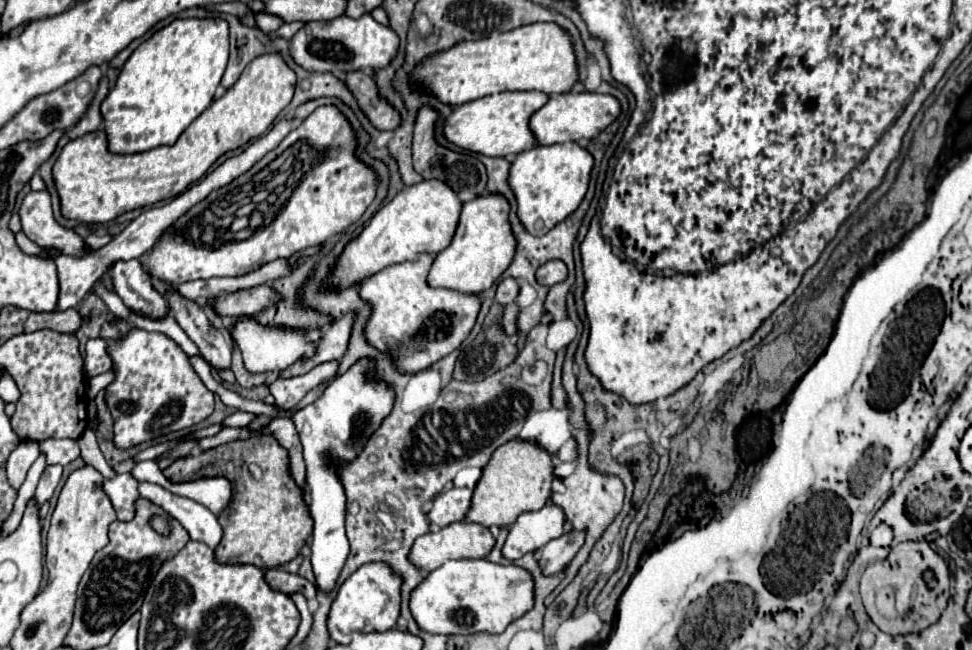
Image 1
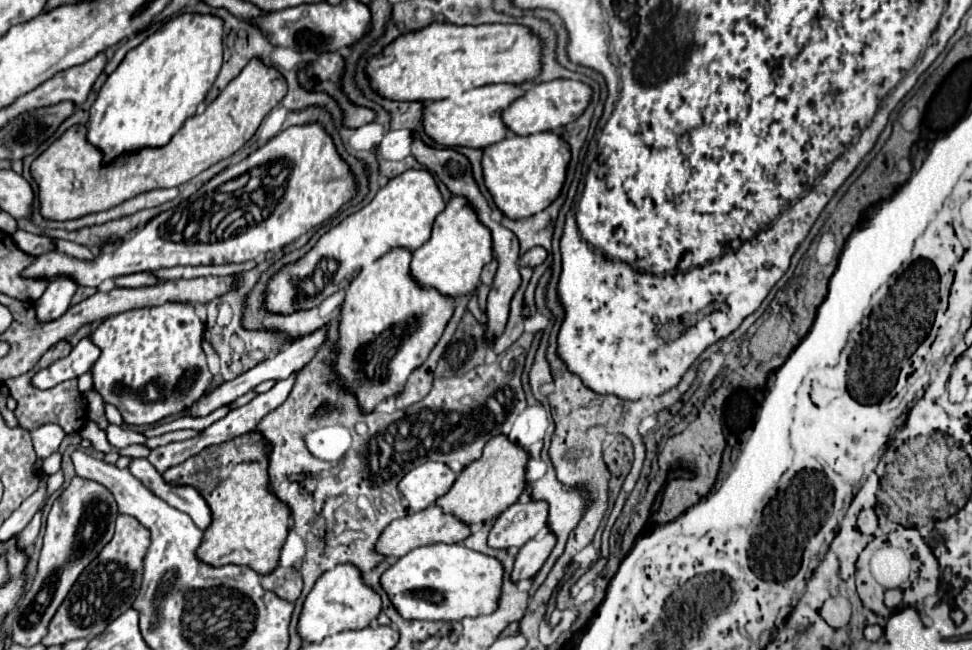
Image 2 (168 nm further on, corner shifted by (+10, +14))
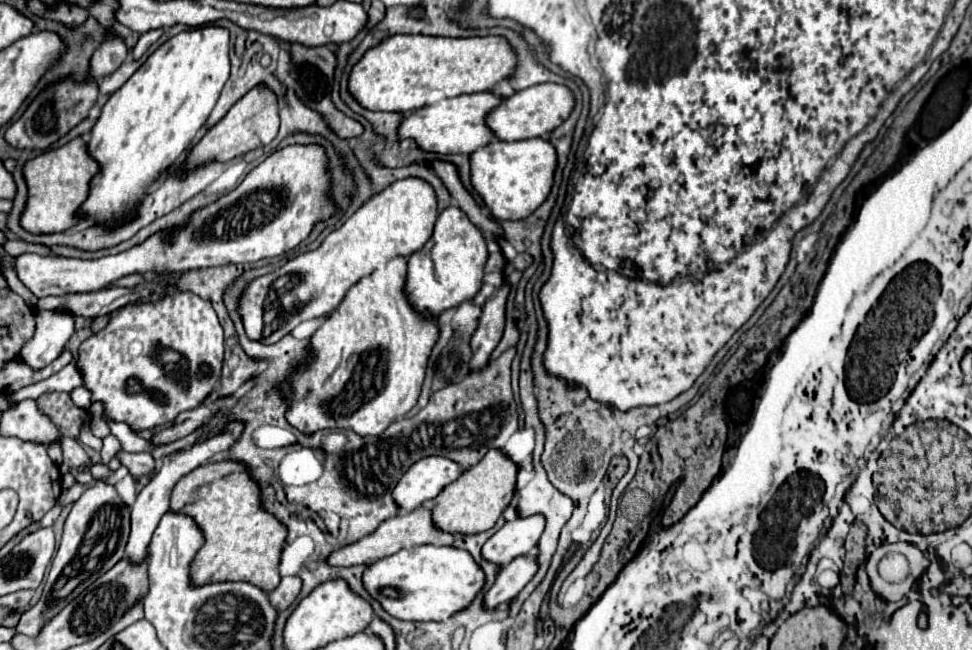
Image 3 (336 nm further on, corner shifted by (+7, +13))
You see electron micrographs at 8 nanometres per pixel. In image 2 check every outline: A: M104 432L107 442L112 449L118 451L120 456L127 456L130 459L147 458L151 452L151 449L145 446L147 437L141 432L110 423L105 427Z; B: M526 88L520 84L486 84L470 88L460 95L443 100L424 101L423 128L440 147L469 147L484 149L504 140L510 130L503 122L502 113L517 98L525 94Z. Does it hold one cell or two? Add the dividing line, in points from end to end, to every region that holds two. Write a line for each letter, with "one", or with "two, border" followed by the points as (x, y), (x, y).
A: two, border (144, 443), (133, 443), (117, 450)
B: one

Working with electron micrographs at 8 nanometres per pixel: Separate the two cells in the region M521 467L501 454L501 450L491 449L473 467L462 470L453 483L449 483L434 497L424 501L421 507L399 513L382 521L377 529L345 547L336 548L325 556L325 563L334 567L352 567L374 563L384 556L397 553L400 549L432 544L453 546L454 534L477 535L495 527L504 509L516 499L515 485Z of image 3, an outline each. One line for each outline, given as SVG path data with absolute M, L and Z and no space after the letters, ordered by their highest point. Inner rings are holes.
M491 449L473 467L462 470L453 483L449 483L434 497L424 501L422 506L429 509L434 526L450 534L477 535L495 527L504 509L516 499L515 485L521 467L501 454L501 450Z
M421 506L409 513L399 513L389 519L382 521L377 529L357 540L352 544L345 544L345 547L336 548L336 551L329 552L325 556L325 563L334 567L352 567L357 565L365 565L374 563L384 556L397 553L400 549L409 547L417 547L420 545L432 544L436 546L453 546L454 534L440 531L432 522L432 515L429 509Z

